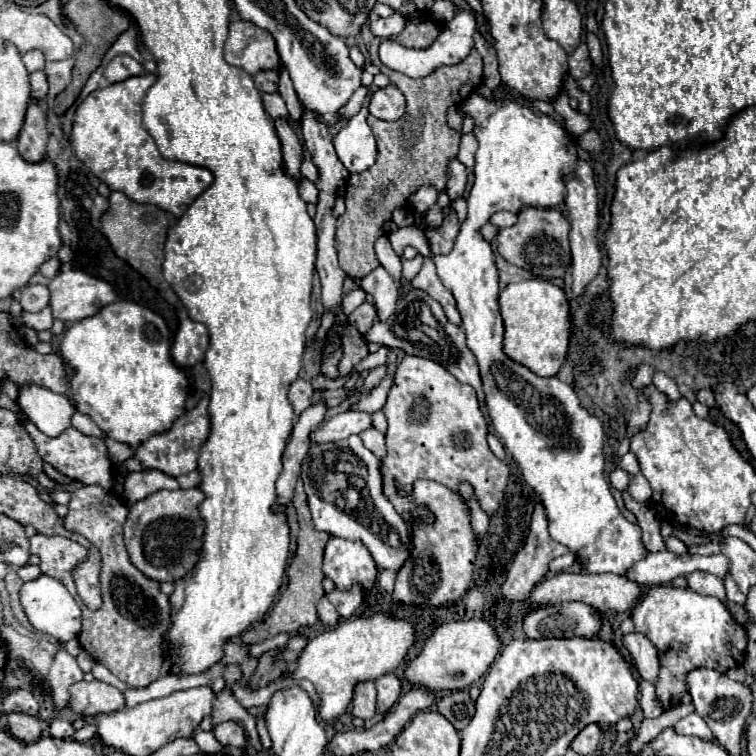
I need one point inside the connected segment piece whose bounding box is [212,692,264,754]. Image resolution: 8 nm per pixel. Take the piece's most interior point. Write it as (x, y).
(225, 708)

